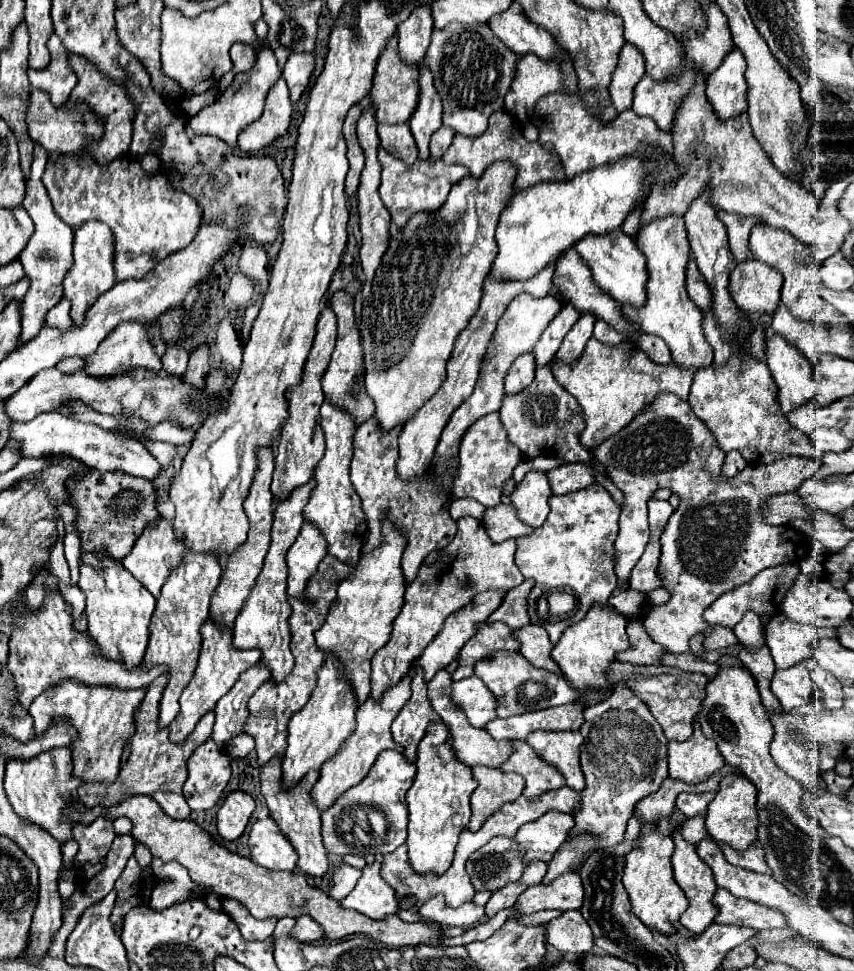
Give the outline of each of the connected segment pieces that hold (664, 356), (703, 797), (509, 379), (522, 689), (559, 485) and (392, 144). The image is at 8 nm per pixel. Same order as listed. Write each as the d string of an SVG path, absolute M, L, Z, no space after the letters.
M640 334L638 336L638 346L648 354L648 358L654 364L670 364L672 362L672 356L668 352L668 344L664 344L658 336Z
M682 792L678 796L678 800L676 800L676 808L686 818L696 816L696 814L706 814L706 808L708 808L708 804L712 802L714 796L716 794L712 794L712 792L702 792L702 794L686 794L686 792Z
M522 354L520 360L516 360L512 364L512 368L508 370L506 376L506 394L514 396L518 392L522 392L524 388L528 388L528 384L532 384L534 380L534 370L536 370L536 362L534 362L534 354Z
M508 650L494 652L492 656L476 662L474 674L496 696L496 702L498 702L496 716L498 718L508 718L508 716L514 716L514 714L524 714L524 712L532 712L532 710L544 710L544 708L552 708L552 706L562 706L562 704L570 704L572 700L578 698L576 696L578 692L562 676L552 674L548 670L534 668L518 652L508 652Z
M562 464L548 472L548 480L552 486L552 494L568 494L576 490L584 490L596 484L596 474L602 472L600 466L592 464Z
M378 124L380 144L396 158L400 158L406 166L412 166L418 160L416 140L410 132L408 124Z

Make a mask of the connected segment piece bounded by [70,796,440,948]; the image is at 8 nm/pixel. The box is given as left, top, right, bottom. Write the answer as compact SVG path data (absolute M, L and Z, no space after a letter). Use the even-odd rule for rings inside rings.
M130 796L116 808L82 808L82 816L76 814L74 806L70 808L72 822L84 822L90 824L98 816L108 816L110 820L118 816L126 816L132 820L132 836L146 844L154 856L160 856L164 862L178 860L184 864L192 876L194 882L202 884L206 890L224 896L224 898L236 898L240 904L248 908L248 912L258 918L298 918L298 916L312 916L312 920L318 920L318 924L324 928L324 938L328 940L340 940L352 934L366 934L374 938L376 942L390 946L390 948L406 948L406 946L418 946L418 944L438 944L440 942L440 928L426 926L422 922L408 924L402 922L398 916L386 916L384 920L372 920L364 914L358 914L356 910L342 908L330 895L308 884L308 880L302 874L296 872L272 872L258 868L248 858L242 858L238 854L228 852L226 848L214 844L208 832L200 830L192 820L174 820L162 812L162 808L152 800L150 796Z

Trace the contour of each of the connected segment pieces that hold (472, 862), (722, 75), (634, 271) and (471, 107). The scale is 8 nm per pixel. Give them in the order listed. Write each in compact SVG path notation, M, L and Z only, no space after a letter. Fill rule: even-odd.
M494 836L468 858L466 872L476 892L496 892L508 882L520 880L526 868L522 858L524 852L520 852L520 844L516 844L514 838Z
M734 48L706 80L706 98L720 120L730 120L748 110L744 72L744 54Z
M616 228L614 232L608 232L604 236L600 234L588 234L580 242L574 244L574 250L580 254L582 262L590 268L594 284L604 290L606 294L614 296L616 302L630 302L634 306L642 306L646 300L646 266L644 266L644 254L638 250L632 236L624 234L622 228Z
M448 24L448 28L432 32L432 42L424 56L424 62L430 66L434 74L434 86L444 104L444 126L450 126L452 130L464 136L480 136L488 128L490 114L502 108L504 96L516 74L518 56L504 44L500 44L500 40L492 34L492 30L486 24ZM476 60L480 60L482 66L482 88L480 88L480 72L476 70Z

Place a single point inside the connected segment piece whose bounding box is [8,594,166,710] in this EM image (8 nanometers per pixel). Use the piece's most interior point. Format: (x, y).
(44, 649)

